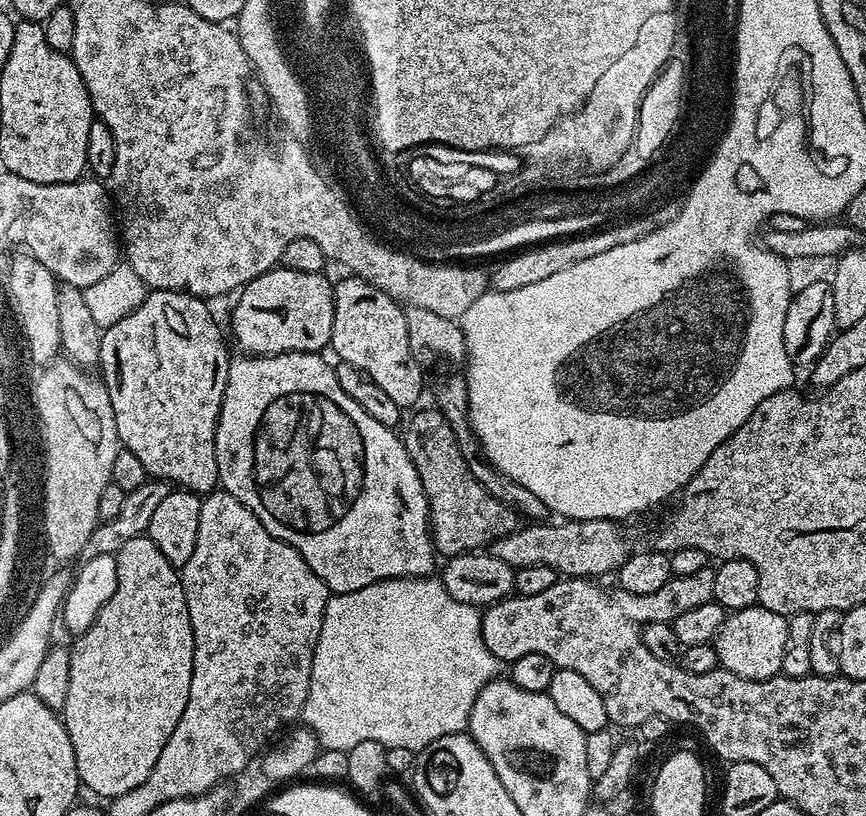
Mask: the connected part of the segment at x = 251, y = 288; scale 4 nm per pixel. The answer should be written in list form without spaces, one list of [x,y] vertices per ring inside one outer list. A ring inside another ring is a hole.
[[[277,266],[244,285],[232,308],[232,336],[240,347],[237,349],[250,356],[273,356],[279,352],[319,353],[324,350],[320,348],[327,349],[332,342],[334,326],[334,284],[326,277],[324,272],[302,274],[298,270]]]

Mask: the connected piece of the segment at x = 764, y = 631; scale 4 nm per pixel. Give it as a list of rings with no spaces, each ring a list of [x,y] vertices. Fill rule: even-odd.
[[[762,607],[743,608],[725,615],[724,625],[720,627],[714,647],[719,667],[726,672],[738,674],[738,678],[769,680],[771,676],[781,675],[782,656],[786,654],[788,637],[788,617],[774,614]]]

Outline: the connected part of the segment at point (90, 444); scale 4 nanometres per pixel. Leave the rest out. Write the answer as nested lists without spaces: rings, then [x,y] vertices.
[[[64,358],[60,362],[57,363],[56,367],[52,368],[52,371],[48,372],[48,375],[44,377],[43,380],[40,380],[39,387],[37,388],[37,399],[40,403],[40,416],[44,416],[44,439],[38,442],[39,447],[44,450],[44,475],[42,475],[42,482],[48,485],[48,514],[42,518],[42,540],[45,540],[48,543],[47,551],[50,553],[52,551],[52,556],[56,560],[76,560],[79,557],[80,551],[82,550],[82,546],[86,546],[86,542],[90,542],[90,534],[94,532],[97,524],[101,523],[100,515],[98,514],[98,501],[100,496],[102,495],[102,490],[106,490],[106,486],[112,483],[112,471],[114,470],[114,458],[118,458],[118,454],[120,453],[120,449],[122,447],[120,439],[118,438],[118,426],[114,422],[114,406],[110,406],[110,394],[104,389],[104,381],[103,379],[97,378],[96,380],[92,377],[93,373],[91,371],[82,369],[77,364],[73,364],[71,360]]]

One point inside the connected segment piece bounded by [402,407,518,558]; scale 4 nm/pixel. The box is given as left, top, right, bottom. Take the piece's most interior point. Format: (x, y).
(463, 517)

